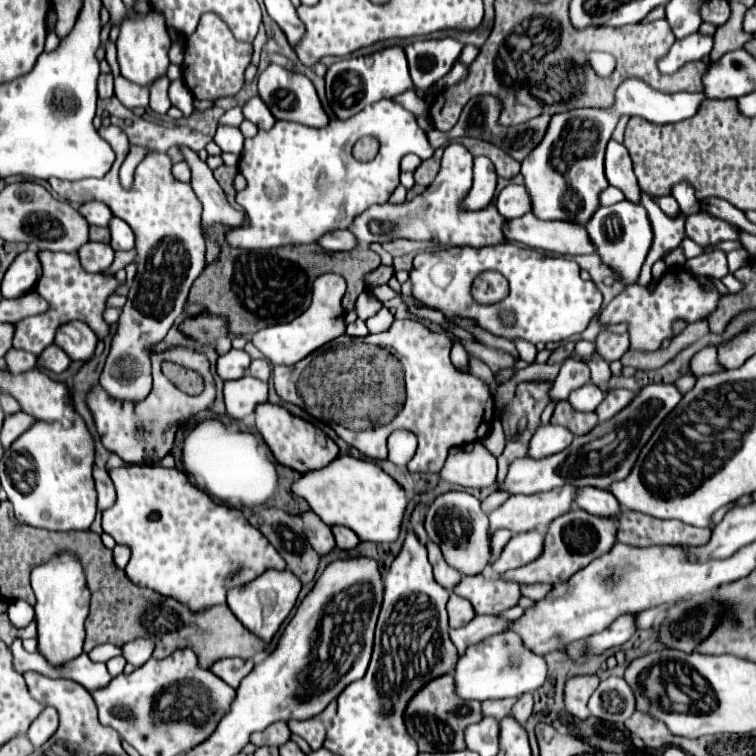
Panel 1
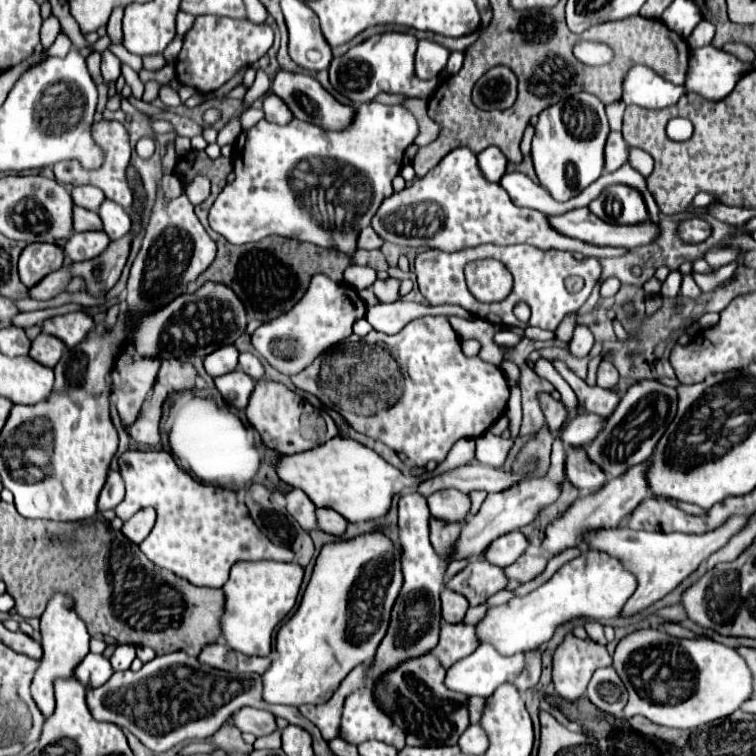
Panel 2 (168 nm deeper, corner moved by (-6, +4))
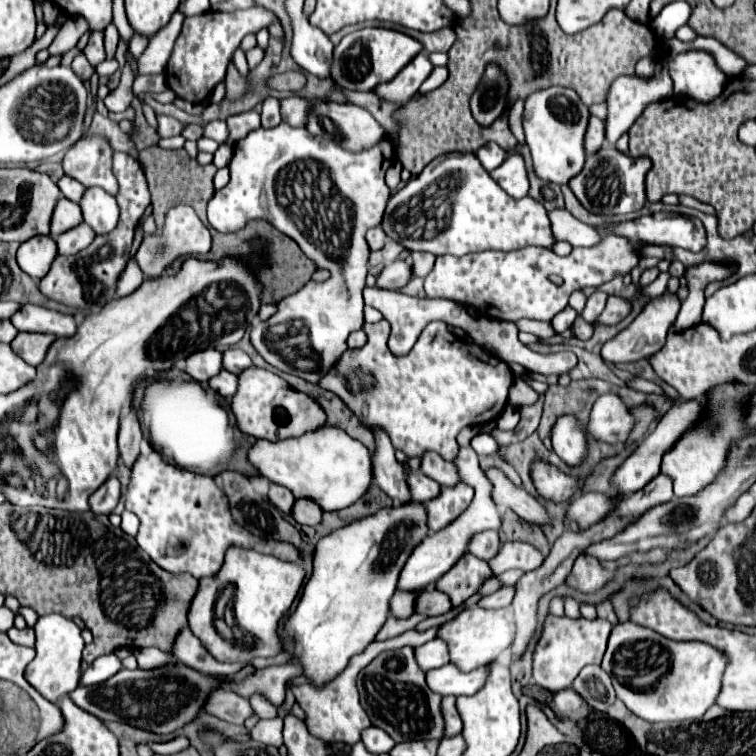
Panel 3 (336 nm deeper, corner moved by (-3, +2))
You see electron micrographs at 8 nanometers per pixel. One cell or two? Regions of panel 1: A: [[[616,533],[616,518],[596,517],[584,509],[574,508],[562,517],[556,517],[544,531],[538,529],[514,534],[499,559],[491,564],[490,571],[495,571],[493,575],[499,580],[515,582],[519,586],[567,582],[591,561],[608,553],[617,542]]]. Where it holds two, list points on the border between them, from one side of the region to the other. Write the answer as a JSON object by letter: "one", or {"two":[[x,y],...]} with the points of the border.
{"A":{"two":[[544,530],[542,552],[537,558],[523,566],[502,572],[497,576]]}}

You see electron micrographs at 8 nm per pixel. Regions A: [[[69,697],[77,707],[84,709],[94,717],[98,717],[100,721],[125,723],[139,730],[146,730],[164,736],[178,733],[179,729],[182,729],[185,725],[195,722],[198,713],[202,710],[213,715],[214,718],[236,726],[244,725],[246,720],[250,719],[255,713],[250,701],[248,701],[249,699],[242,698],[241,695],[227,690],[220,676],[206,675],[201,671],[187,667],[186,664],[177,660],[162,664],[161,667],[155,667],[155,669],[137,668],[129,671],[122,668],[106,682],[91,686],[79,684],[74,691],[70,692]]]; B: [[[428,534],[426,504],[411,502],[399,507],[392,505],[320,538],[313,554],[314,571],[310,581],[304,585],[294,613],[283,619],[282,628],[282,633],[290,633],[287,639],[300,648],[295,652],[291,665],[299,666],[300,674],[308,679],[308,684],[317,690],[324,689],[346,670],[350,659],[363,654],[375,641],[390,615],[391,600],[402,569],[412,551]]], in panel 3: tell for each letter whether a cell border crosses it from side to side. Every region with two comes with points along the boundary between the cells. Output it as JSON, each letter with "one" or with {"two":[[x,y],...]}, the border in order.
{"A":{"two":[[225,689],[218,689],[213,693],[205,703],[205,709]]},"B":"one"}

